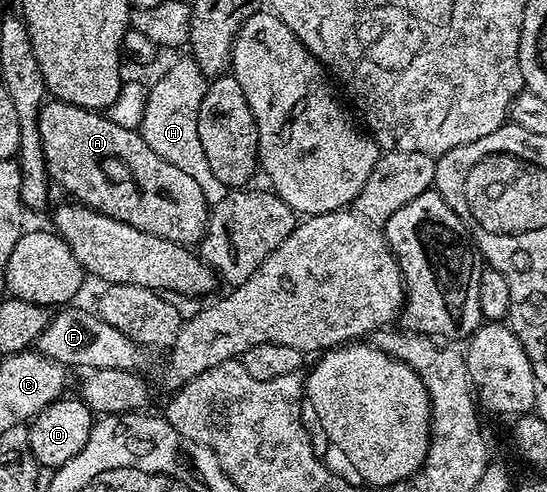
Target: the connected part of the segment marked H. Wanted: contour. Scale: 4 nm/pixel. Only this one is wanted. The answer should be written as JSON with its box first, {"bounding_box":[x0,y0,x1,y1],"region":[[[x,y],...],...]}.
{"bounding_box":[138,56,228,205],"region":[[[190,56],[176,61],[149,87],[147,104],[138,131],[160,158],[165,158],[166,162],[185,170],[194,182],[198,182],[209,205],[214,205],[227,195],[228,189],[218,178],[214,178],[205,150],[198,141],[198,109],[205,97],[207,85],[207,77]]]}

